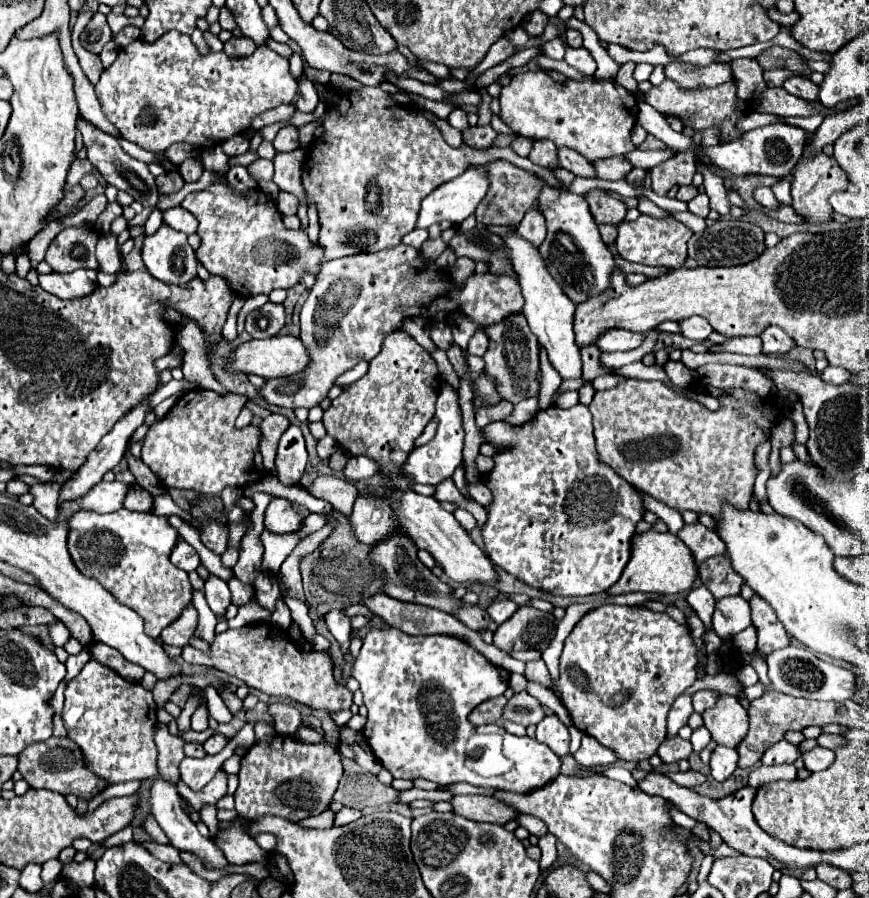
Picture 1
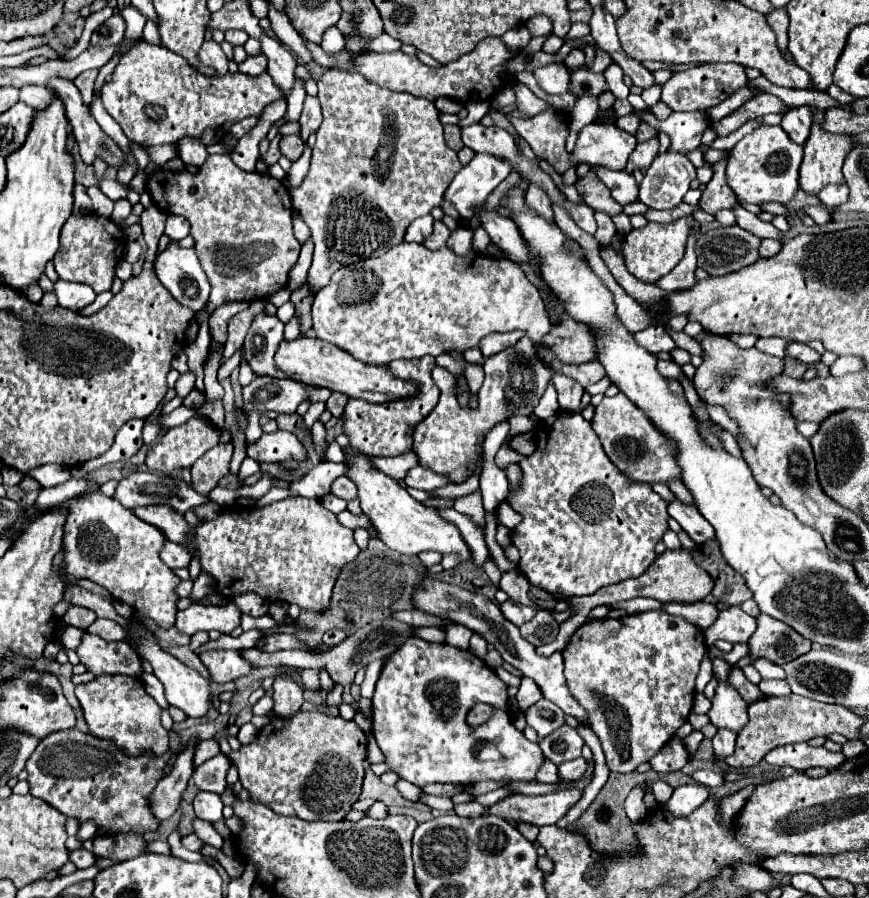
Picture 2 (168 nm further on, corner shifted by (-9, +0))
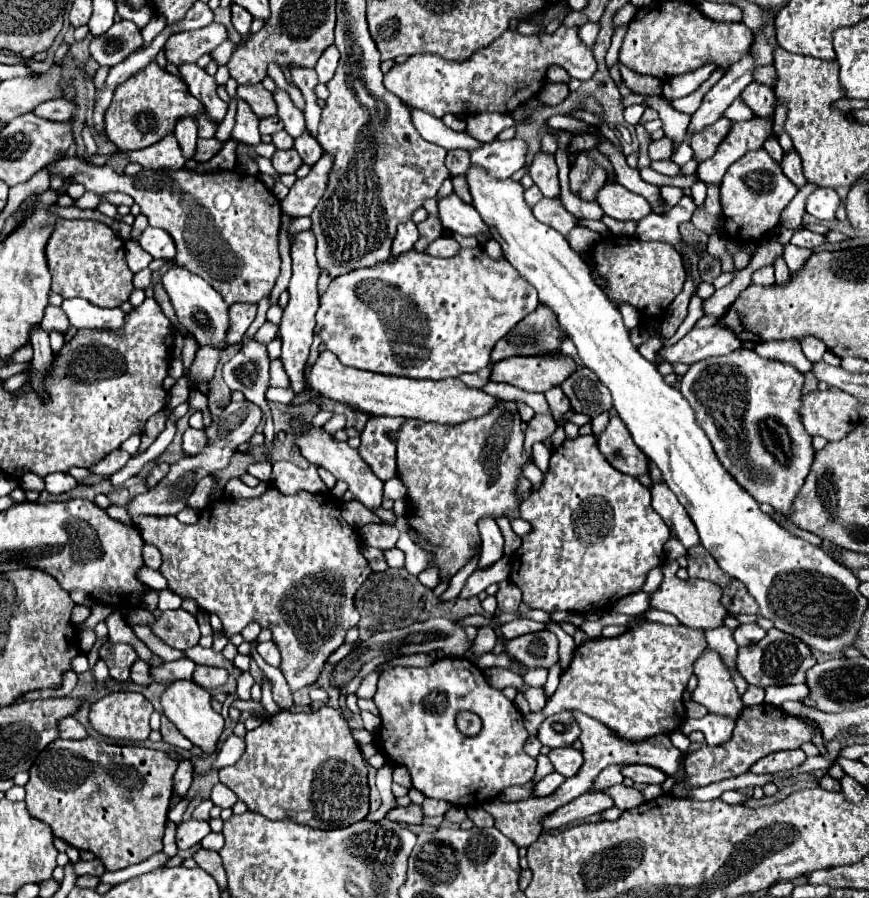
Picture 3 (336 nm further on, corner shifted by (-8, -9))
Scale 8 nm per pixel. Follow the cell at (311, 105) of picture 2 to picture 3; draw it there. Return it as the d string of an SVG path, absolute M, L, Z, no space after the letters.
M305 132L303 136L299 136L295 140L295 150L299 152L303 164L307 164L307 166L313 166L323 154L321 146L317 144L317 140L313 140L313 136L309 136L309 132Z

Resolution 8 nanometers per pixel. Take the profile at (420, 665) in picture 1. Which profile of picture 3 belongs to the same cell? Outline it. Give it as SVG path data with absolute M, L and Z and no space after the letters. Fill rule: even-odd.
M443 658L427 668L393 666L383 670L373 702L381 712L381 728L375 736L377 748L381 748L391 762L405 766L411 772L413 788L423 792L427 798L445 800L461 808L481 806L481 802L497 798L505 788L523 786L535 776L537 762L523 750L529 732L525 730L521 712L503 696L501 690L489 686L483 672L467 658ZM461 710L471 710L483 720L483 730L477 736L467 738L457 730L455 716Z

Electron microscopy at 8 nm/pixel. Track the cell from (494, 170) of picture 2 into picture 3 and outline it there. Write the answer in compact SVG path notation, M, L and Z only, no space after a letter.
M513 138L507 142L493 140L475 150L469 150L469 154L473 164L481 164L485 170L495 172L497 178L509 178L523 168L527 150L529 148L523 138Z

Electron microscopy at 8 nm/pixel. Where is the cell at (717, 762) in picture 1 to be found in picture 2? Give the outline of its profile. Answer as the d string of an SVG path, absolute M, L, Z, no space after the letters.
M718 729L718 733L712 739L716 761L722 761L722 759L726 759L726 755L734 753L734 741L736 741L736 735L732 731Z

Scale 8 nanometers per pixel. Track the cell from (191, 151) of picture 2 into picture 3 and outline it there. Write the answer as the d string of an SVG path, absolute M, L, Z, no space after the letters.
M181 116L181 120L177 120L177 124L175 124L175 136L181 144L183 156L193 158L195 142L197 142L197 122L195 122L195 118L193 116Z

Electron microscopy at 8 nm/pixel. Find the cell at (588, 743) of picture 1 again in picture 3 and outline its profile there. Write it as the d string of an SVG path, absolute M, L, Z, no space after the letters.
M553 772L553 774L549 774L549 776L545 776L545 778L541 778L541 780L535 782L535 786L533 786L533 796L535 796L535 798L539 798L539 796L549 796L549 794L553 794L563 782L565 782L565 778L563 778L559 772Z

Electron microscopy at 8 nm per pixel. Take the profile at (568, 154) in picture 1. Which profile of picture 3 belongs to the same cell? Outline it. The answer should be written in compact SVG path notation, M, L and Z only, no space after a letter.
M609 182L597 192L597 202L603 208L603 212L615 220L633 220L639 222L647 214L651 214L651 208L645 198L639 194L629 192L619 182Z

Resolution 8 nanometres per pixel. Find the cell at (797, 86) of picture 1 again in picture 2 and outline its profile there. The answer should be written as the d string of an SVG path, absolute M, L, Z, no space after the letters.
M802 105L798 109L790 109L784 117L780 127L786 129L786 133L790 135L790 139L796 139L796 143L806 143L808 135L810 135L810 127L814 123L814 107L810 105Z

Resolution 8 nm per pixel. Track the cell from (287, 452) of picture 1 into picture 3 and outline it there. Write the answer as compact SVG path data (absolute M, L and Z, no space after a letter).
M189 428L183 434L183 452L185 452L185 456L195 456L197 452L201 452L205 448L205 444L207 444L207 440L205 440L205 432L203 430Z

